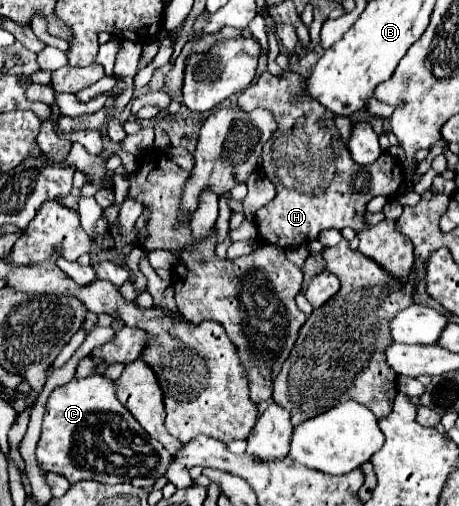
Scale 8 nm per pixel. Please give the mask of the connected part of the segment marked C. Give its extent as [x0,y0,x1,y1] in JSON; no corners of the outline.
[36,374,172,488]

